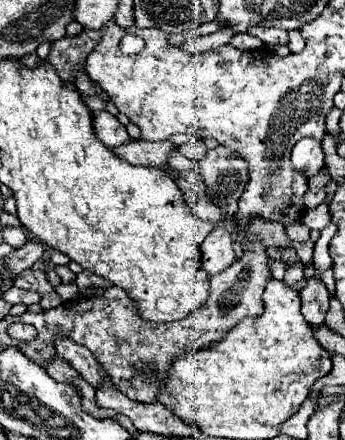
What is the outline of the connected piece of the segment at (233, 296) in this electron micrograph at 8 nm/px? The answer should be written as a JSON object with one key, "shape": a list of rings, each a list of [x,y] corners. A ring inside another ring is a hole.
{"shape":[[[260,242],[248,244],[244,248],[244,256],[228,266],[224,272],[210,278],[210,294],[208,302],[194,310],[184,320],[176,320],[170,324],[150,324],[150,320],[142,320],[138,312],[134,312],[134,300],[126,296],[126,290],[118,286],[106,288],[106,292],[98,298],[78,298],[72,302],[64,302],[54,310],[42,310],[38,314],[24,312],[18,322],[32,324],[38,330],[38,336],[28,342],[18,342],[16,346],[36,364],[46,366],[46,362],[56,354],[54,350],[54,334],[64,334],[84,344],[94,352],[100,366],[112,378],[116,388],[132,400],[138,402],[156,402],[156,394],[166,378],[172,360],[182,352],[192,352],[206,348],[224,338],[224,334],[242,318],[262,314],[262,292],[270,278],[266,246]]]}

